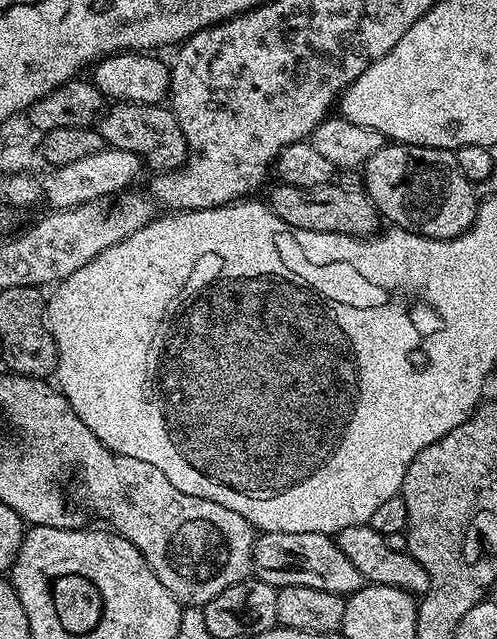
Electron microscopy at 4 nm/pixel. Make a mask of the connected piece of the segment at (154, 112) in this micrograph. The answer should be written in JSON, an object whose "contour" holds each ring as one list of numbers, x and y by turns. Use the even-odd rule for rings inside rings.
{"contour":[[120,101,114,102,112,106,113,108,109,107,95,123,97,131,108,146,135,153,142,164,148,170,150,167,150,172,153,173,175,171,185,164,185,159,190,154,189,146,183,129,179,129,179,121,168,106,160,103,122,103]]}

